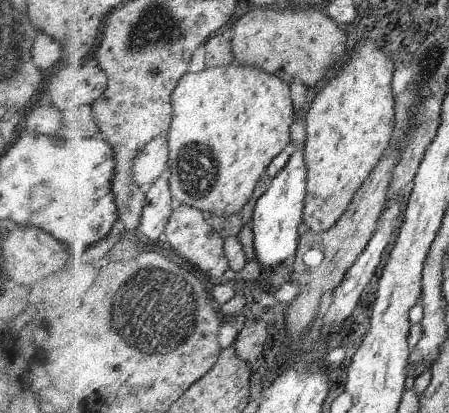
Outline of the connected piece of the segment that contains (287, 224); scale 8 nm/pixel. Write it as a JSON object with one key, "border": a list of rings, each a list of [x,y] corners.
{"border":[[[304,149],[297,150],[287,167],[274,179],[272,188],[257,204],[252,223],[262,275],[285,265],[298,252],[300,234],[305,229],[305,204],[309,193],[309,164],[305,152]]]}

